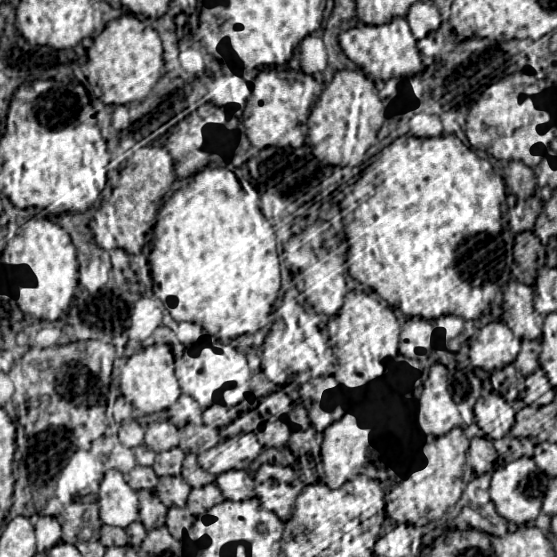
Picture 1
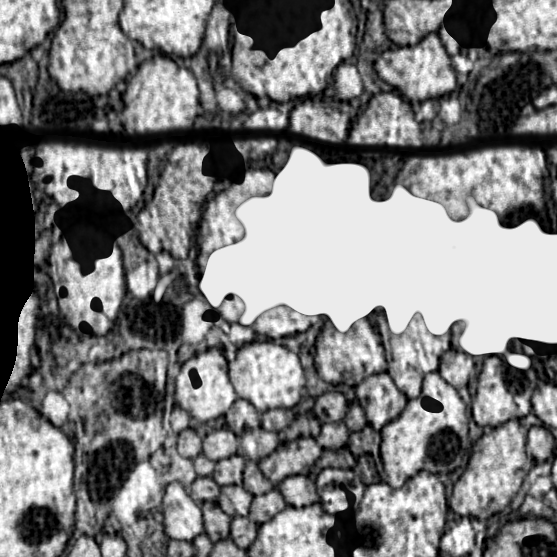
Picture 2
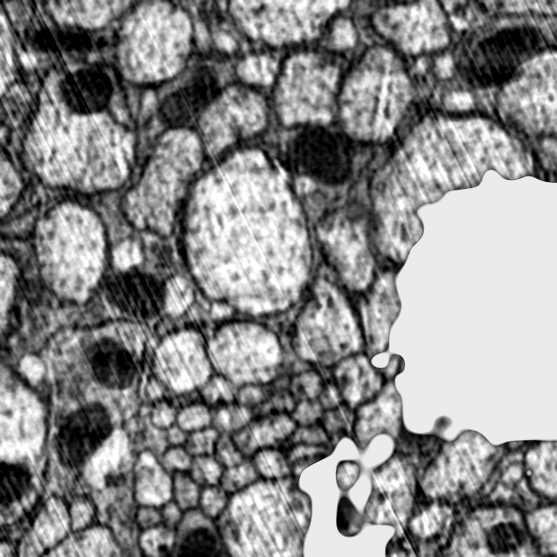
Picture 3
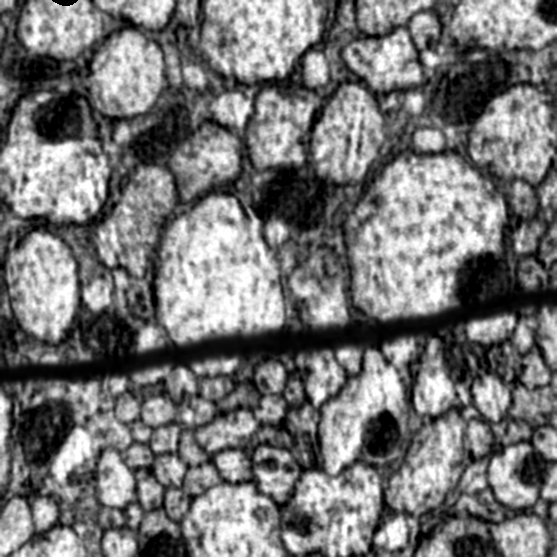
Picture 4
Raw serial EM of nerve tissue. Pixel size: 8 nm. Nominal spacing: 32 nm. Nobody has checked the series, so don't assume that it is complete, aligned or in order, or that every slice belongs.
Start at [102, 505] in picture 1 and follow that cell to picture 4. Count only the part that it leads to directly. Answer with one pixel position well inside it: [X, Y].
[115, 483]

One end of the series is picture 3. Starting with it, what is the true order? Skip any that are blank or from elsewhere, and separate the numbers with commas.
3, 2, 4, 1

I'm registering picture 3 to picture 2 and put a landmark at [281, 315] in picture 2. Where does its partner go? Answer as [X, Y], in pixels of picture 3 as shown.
[262, 294]

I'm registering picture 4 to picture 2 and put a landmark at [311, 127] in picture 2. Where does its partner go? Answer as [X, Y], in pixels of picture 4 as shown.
[275, 116]

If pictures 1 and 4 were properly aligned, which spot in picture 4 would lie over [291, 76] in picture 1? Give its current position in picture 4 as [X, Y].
[293, 91]

